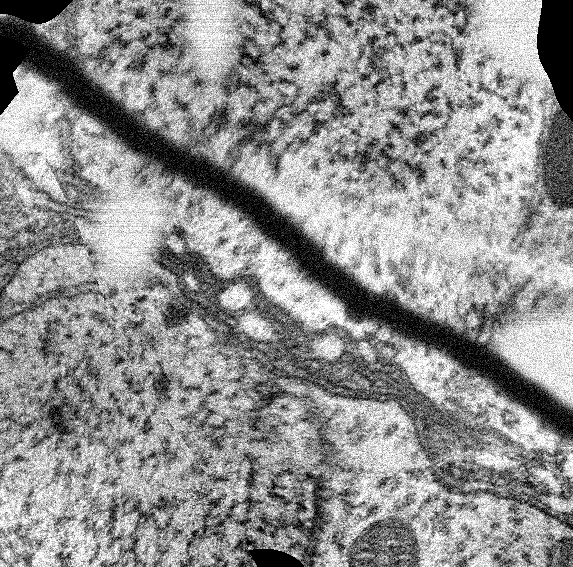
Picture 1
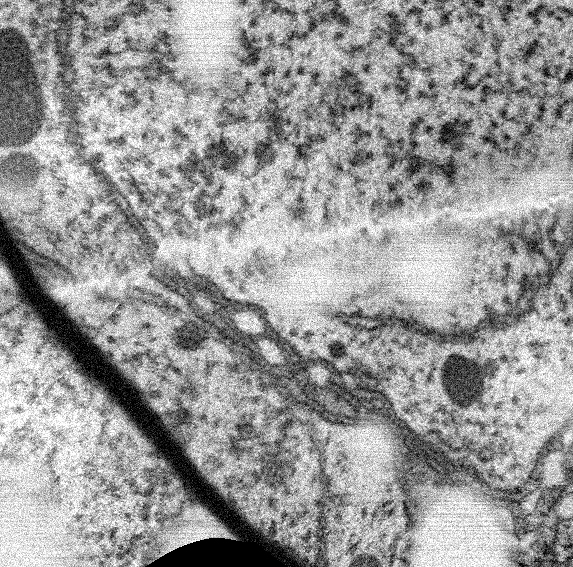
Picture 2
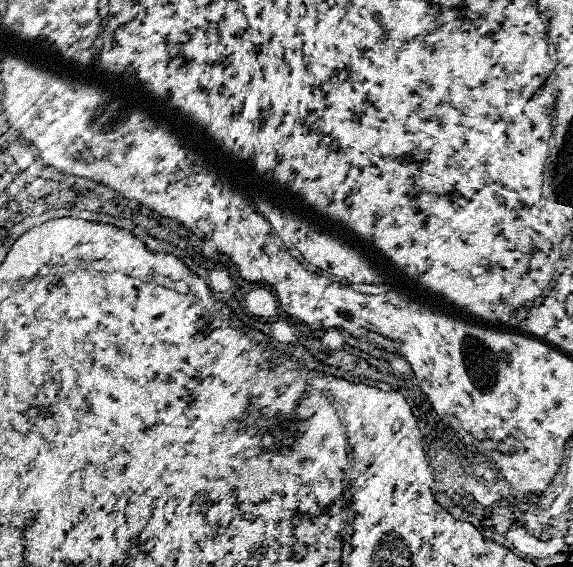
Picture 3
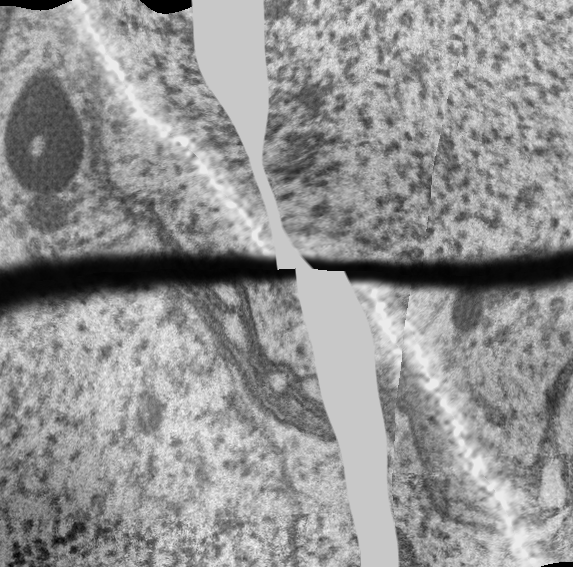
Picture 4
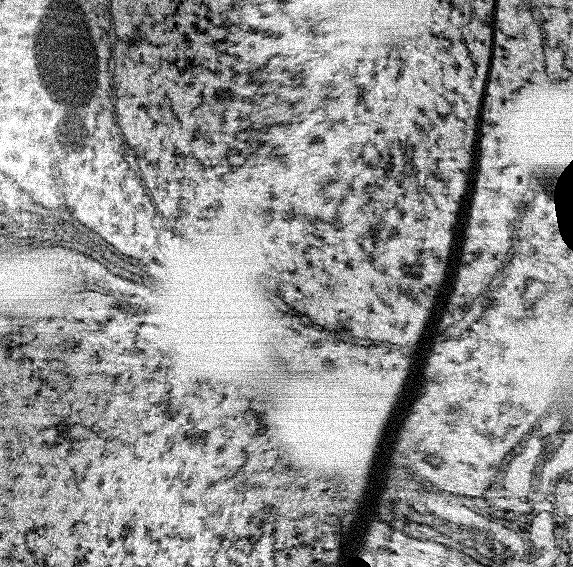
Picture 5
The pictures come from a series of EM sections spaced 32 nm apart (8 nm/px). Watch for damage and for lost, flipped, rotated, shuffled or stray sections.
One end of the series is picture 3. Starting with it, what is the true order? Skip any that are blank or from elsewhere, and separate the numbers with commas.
3, 2, 1, 5, 4

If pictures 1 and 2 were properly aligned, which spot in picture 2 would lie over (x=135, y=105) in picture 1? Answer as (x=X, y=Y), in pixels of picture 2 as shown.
(x=135, y=126)

